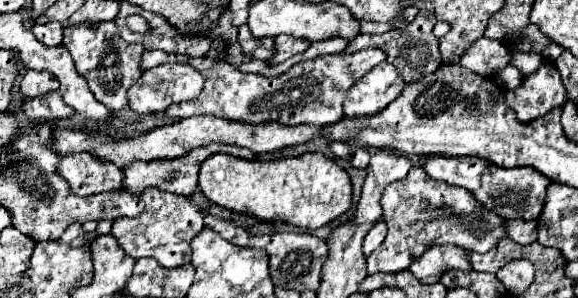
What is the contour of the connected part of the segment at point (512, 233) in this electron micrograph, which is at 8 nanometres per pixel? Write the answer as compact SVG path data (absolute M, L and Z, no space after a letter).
M513 219L507 221L507 229L509 229L509 237L519 243L519 245L529 245L535 241L535 229L537 229L537 221L525 221L525 219Z

